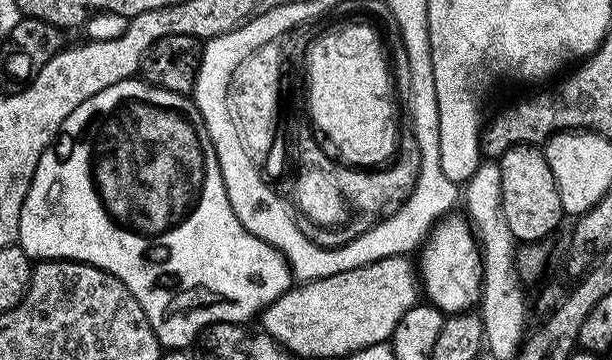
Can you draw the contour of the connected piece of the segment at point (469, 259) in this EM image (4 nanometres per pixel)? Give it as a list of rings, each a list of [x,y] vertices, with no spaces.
[[[446,216],[429,231],[429,237],[425,239],[420,247],[421,266],[419,262],[419,282],[423,287],[430,303],[445,311],[446,315],[469,312],[478,305],[481,297],[481,251],[479,243],[473,233],[473,227],[469,225],[464,217]]]

